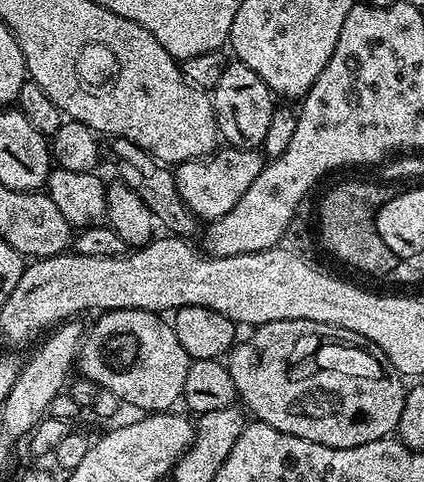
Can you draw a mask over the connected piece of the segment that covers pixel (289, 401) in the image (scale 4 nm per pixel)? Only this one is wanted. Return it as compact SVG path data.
M301 319L270 321L259 324L253 331L256 332L249 339L241 338L233 346L226 362L239 402L249 412L252 410L259 422L334 449L354 449L370 441L387 439L397 430L406 383L394 365L390 365L390 357L374 341L350 333L350 329Z

